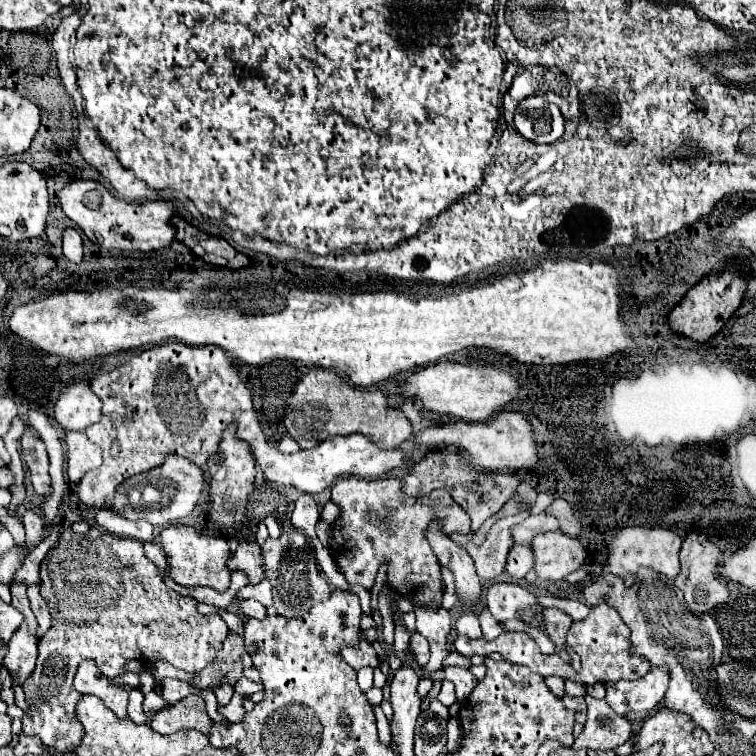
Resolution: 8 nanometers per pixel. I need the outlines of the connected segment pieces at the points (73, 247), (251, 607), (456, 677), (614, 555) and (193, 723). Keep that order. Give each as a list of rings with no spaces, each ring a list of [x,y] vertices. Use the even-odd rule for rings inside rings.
[[[67,228],[63,233],[63,254],[74,263],[80,263],[83,258],[83,240],[73,228]]]
[[[246,599],[240,603],[240,615],[242,615],[242,619],[254,617],[254,619],[262,621],[262,619],[266,619],[266,607],[256,599]]]
[[[446,667],[444,673],[446,673],[446,679],[456,685],[458,701],[464,701],[468,697],[468,693],[472,693],[472,689],[476,685],[476,677],[468,669],[462,669],[462,667]]]
[[[626,527],[622,529],[608,545],[606,545],[606,565],[610,565],[610,573],[624,579],[624,585],[632,585],[636,579],[636,571],[640,567],[650,567],[652,571],[674,579],[680,571],[678,551],[682,547],[682,539],[670,531],[660,527]]]
[[[194,695],[188,699],[182,699],[174,707],[162,709],[150,719],[152,729],[158,733],[174,733],[180,731],[182,727],[194,727],[200,729],[204,735],[210,735],[212,719],[206,713],[206,703]]]

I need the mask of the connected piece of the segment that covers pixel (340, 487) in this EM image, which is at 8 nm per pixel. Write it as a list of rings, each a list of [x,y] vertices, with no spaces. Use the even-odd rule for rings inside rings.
[[[344,477],[332,487],[332,503],[340,507],[340,519],[332,525],[330,553],[338,565],[338,571],[350,585],[362,585],[372,589],[380,565],[388,565],[386,585],[398,595],[406,597],[418,607],[440,609],[444,585],[440,577],[440,565],[426,539],[426,527],[430,521],[438,521],[442,533],[472,533],[468,513],[444,491],[438,489],[430,499],[412,499],[402,493],[398,479],[360,479]],[[370,511],[378,515],[386,529],[370,525]]]

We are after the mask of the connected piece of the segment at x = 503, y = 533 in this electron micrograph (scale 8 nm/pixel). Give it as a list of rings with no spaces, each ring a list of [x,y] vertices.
[[[528,511],[512,517],[502,517],[492,525],[486,541],[480,547],[474,549],[474,543],[468,543],[468,551],[470,551],[470,557],[474,559],[476,573],[484,583],[494,581],[504,571],[506,557],[512,547],[510,529],[526,517],[528,517]]]

